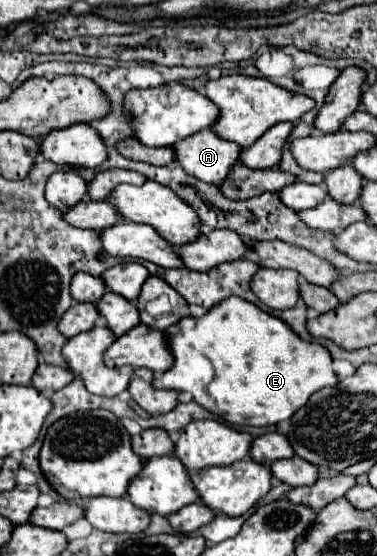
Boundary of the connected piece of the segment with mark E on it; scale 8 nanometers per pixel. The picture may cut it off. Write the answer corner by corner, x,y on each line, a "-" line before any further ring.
240,297
216,303
216,307
208,309
202,317
180,319
180,323
176,323
176,331
166,335
166,341
174,357
174,365
160,377
154,377
154,389
190,393
192,401
226,419
230,425
276,425
284,419
290,419
312,393
338,383
336,373
332,371
332,357
328,349
318,343
302,341
282,319
268,315
254,303
248,303

